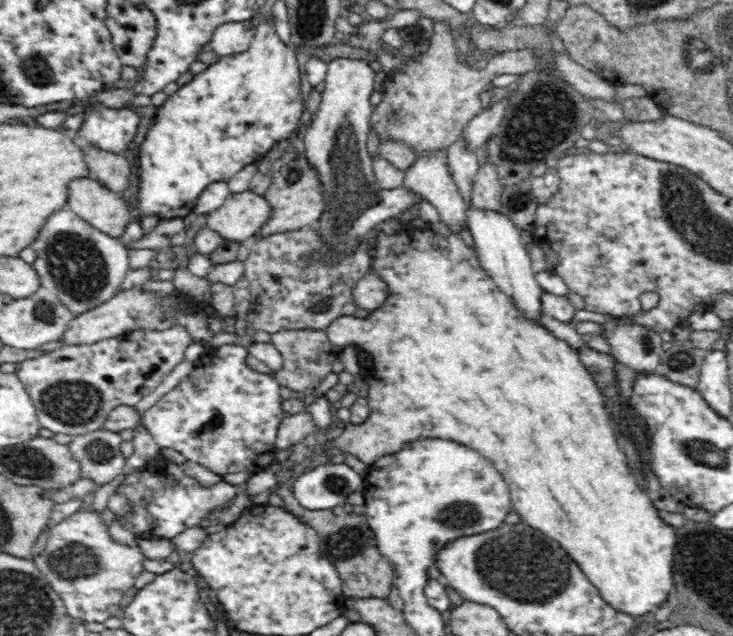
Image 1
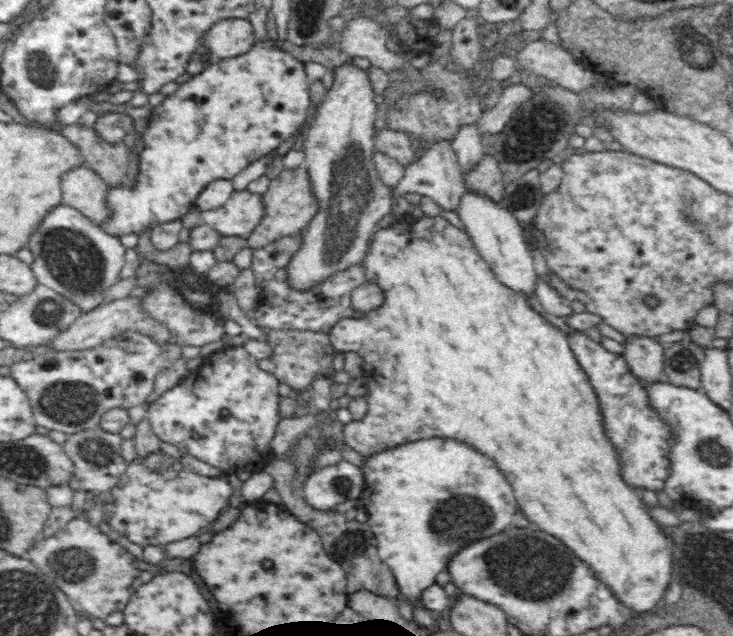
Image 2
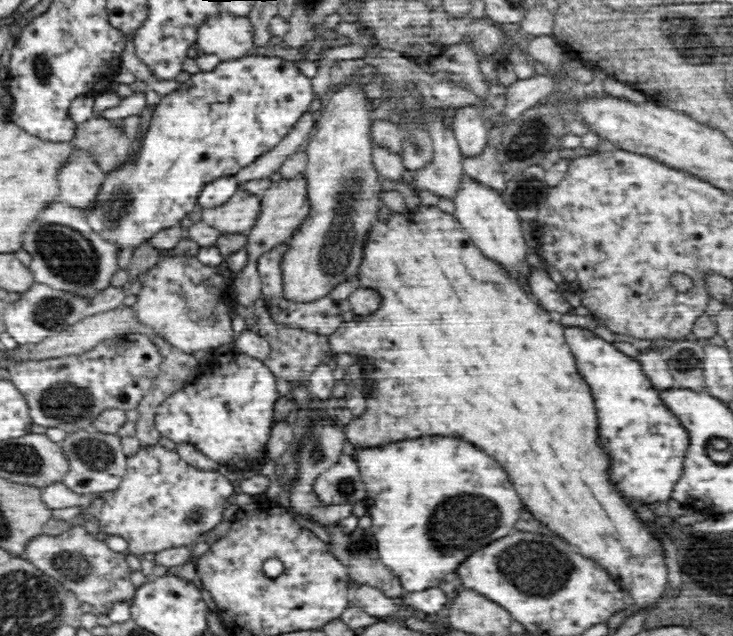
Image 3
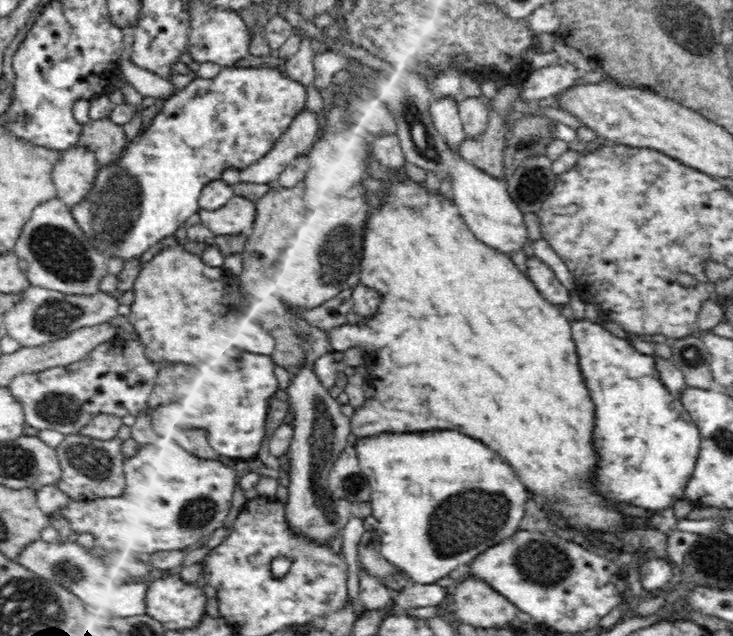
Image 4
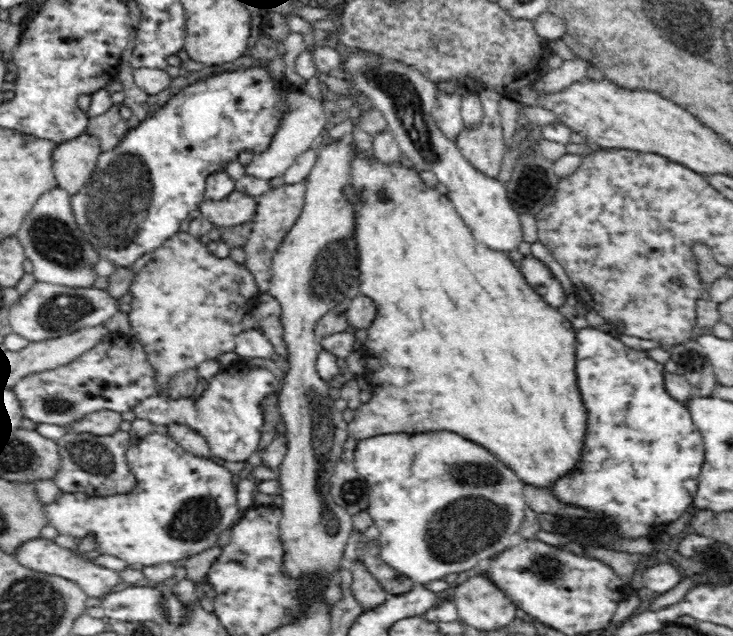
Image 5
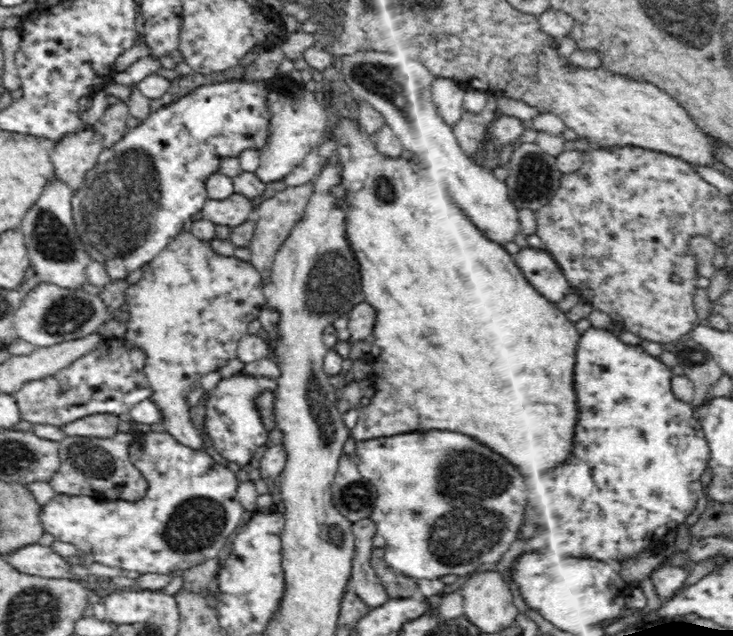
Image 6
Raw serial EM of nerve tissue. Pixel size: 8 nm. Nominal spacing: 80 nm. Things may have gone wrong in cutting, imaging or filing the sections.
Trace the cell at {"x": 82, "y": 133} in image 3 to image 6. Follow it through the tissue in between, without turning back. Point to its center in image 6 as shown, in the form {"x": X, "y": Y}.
{"x": 113, "y": 126}

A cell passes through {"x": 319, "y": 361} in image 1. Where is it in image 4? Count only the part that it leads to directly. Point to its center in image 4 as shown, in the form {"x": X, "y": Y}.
{"x": 296, "y": 343}

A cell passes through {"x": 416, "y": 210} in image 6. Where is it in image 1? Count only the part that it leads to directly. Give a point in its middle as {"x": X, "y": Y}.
{"x": 452, "y": 359}

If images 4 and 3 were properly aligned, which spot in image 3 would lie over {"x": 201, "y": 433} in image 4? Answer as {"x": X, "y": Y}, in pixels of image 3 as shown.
{"x": 199, "y": 438}

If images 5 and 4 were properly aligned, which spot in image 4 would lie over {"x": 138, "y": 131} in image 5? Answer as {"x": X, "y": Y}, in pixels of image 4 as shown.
{"x": 136, "y": 136}

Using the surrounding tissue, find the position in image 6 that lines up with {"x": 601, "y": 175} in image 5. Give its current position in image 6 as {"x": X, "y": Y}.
{"x": 600, "y": 172}

